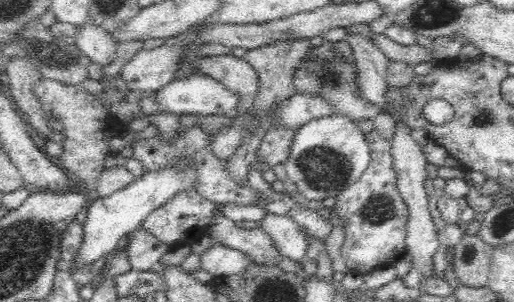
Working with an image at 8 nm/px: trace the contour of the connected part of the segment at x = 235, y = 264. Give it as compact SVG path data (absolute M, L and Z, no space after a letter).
M222 244L201 253L200 269L208 272L210 277L220 280L229 275L236 275L244 271L252 263L250 256Z

